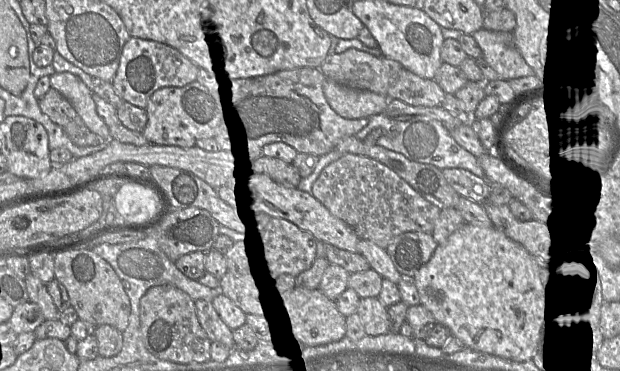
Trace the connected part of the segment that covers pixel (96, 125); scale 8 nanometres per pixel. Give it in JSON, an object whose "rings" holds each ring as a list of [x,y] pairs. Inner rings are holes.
{"rings":[[[70,72],[50,76],[51,87],[63,95],[78,112],[86,126],[105,142],[111,139],[110,129],[98,115],[93,100],[93,91],[76,75]]]}

